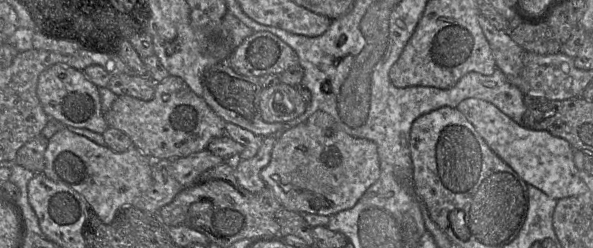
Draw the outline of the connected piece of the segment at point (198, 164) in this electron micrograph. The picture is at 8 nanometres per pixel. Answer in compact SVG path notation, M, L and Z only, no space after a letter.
M204 149L197 153L190 154L186 157L162 160L172 160L172 175L183 188L192 186L202 173L204 173L206 170L210 168L220 165L225 161L221 157L212 154L207 149Z

